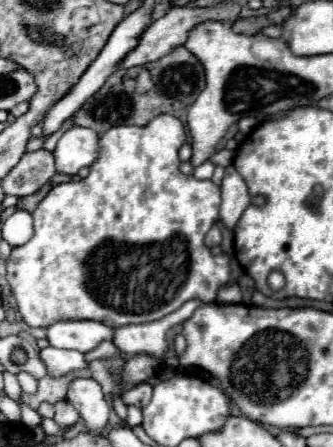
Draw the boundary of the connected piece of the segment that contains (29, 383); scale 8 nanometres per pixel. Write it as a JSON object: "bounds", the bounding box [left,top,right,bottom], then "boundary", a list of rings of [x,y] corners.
{"bounds":[18,372,38,394],"boundary":[[[20,372],[18,374],[18,382],[20,382],[20,386],[22,386],[22,390],[26,394],[34,394],[36,388],[38,388],[38,380],[34,376],[30,376],[28,372]]]}

